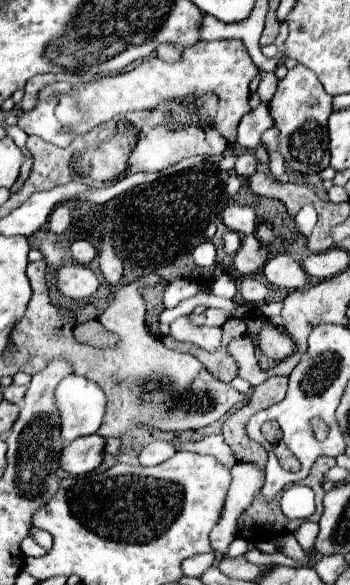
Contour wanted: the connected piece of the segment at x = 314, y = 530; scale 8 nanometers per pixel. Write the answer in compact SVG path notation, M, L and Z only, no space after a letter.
M305 521L303 522L303 525L301 525L298 530L294 532L294 535L302 548L307 552L310 552L310 549L314 546L314 541L318 532L318 523Z

